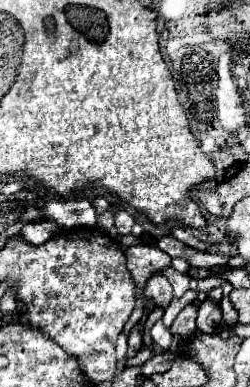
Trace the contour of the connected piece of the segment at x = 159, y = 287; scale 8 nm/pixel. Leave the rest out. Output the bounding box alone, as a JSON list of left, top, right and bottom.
[142,271,172,309]

